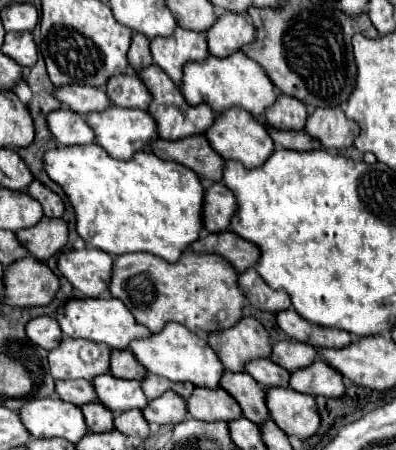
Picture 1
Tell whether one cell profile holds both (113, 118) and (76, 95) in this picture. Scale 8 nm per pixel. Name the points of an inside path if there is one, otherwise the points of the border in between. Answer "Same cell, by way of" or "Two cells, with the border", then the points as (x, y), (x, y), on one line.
Two cells, with the border (85, 117), (89, 114), (92, 114), (93, 112), (107, 111), (114, 105)

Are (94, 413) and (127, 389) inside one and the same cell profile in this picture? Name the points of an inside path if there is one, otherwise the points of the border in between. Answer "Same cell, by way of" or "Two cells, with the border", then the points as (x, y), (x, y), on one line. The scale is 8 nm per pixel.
Two cells, with the border (98, 401), (101, 402), (101, 404), (104, 404), (107, 408), (109, 408), (109, 410), (111, 410), (111, 412), (113, 412), (114, 415), (116, 415)

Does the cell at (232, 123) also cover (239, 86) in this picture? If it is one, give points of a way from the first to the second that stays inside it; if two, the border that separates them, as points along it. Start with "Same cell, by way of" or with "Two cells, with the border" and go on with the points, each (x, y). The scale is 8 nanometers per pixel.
Two cells, with the border (216, 115), (226, 115), (231, 108), (239, 107), (252, 114), (255, 118), (263, 120)

